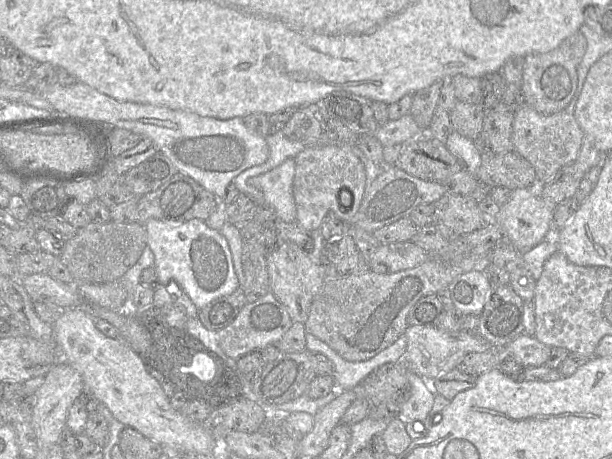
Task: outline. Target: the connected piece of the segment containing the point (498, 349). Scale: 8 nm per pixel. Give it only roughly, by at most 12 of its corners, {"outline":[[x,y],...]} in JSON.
{"outline":[[509,346],[467,354],[456,369],[475,378],[498,370],[523,380],[524,366]]}

